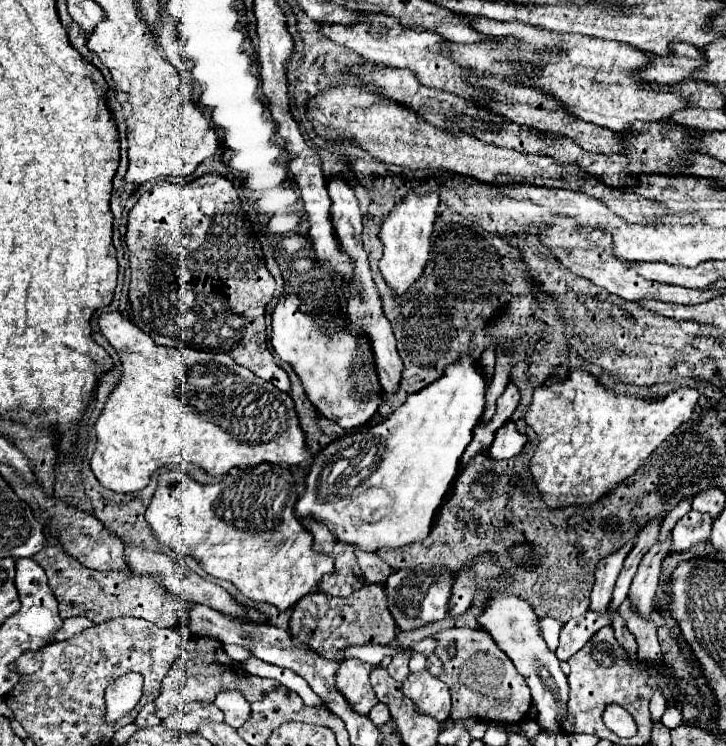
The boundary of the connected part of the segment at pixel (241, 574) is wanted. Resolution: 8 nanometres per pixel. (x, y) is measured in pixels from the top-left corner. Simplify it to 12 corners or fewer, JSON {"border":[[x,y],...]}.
{"border":[[289,467],[159,475],[145,519],[247,599],[293,607],[333,559]]}

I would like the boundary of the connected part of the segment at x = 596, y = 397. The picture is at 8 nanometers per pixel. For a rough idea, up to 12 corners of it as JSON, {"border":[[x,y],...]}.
{"border":[[579,369],[535,389],[533,485],[599,503],[699,393],[617,397]]}

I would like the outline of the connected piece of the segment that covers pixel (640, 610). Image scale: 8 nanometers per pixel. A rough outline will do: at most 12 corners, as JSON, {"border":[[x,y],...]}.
{"border":[[671,539],[655,543],[643,557],[629,599],[649,619],[661,561]]}

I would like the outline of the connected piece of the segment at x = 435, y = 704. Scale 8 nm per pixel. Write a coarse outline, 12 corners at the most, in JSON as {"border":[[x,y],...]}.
{"border":[[427,671],[411,673],[403,693],[419,713],[449,719],[449,687]]}

